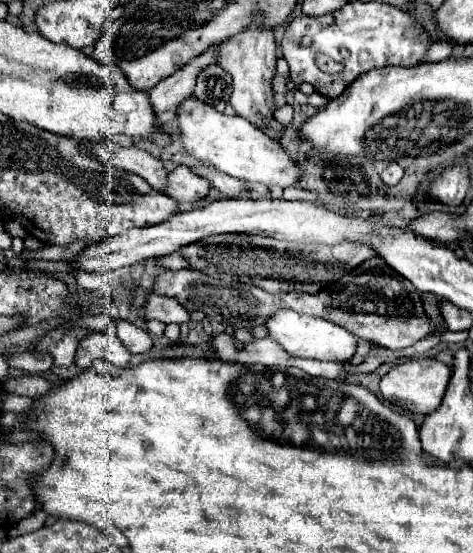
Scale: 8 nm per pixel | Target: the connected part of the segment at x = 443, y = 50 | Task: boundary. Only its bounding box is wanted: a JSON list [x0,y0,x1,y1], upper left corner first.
[430,42,452,62]

